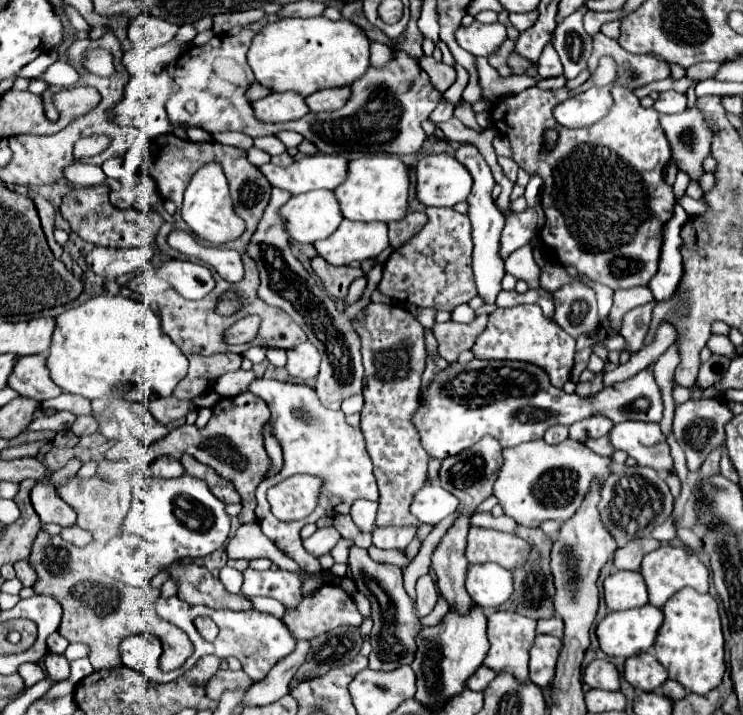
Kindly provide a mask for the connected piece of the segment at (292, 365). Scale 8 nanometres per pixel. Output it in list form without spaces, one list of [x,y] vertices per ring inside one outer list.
[[[306,341],[300,347],[294,347],[292,351],[288,351],[286,369],[294,379],[308,381],[308,379],[316,377],[320,371],[320,353],[316,351],[316,347],[310,341]]]

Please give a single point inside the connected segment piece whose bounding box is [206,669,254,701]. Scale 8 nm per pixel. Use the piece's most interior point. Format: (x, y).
(223, 681)

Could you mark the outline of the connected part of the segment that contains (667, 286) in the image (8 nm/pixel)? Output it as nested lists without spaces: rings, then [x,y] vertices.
[[[680,203],[674,205],[674,213],[662,227],[662,253],[658,263],[658,273],[652,277],[648,287],[654,293],[654,299],[668,299],[672,291],[676,291],[676,283],[684,271],[680,259],[680,227],[690,219],[690,215],[682,209]]]

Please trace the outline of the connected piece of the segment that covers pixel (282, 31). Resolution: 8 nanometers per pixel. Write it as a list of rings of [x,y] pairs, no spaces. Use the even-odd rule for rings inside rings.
[[[326,17],[310,19],[278,19],[268,23],[256,33],[250,51],[248,65],[258,83],[272,91],[296,91],[304,97],[328,87],[352,85],[370,67],[370,39],[366,33],[346,21],[332,21]]]

